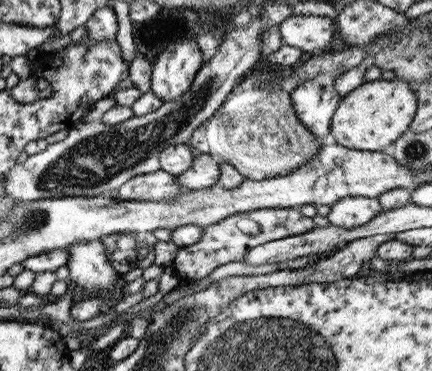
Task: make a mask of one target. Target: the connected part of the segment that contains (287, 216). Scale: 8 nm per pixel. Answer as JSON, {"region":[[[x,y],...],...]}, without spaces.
{"region":[[[298,207],[262,208],[239,214],[229,215],[224,219],[201,229],[196,243],[179,247],[172,259],[171,269],[184,275],[183,281],[199,280],[206,277],[219,265],[230,261],[241,261],[249,249],[285,237],[306,233],[315,227],[312,218],[304,217]]]}

